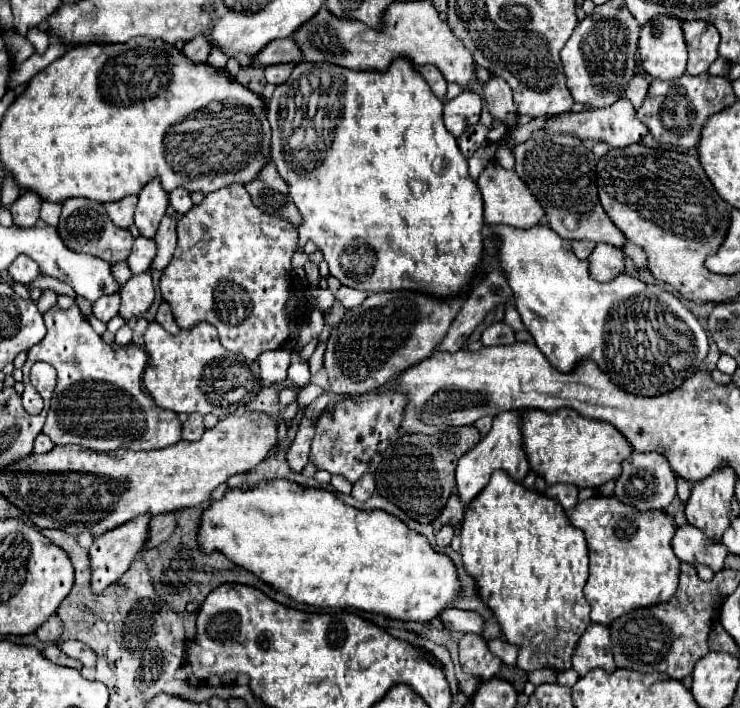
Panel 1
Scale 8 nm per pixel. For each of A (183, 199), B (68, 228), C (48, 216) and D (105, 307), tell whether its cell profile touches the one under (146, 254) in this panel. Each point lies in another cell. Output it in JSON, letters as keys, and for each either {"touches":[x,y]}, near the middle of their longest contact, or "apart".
{"A":"apart","B":{"touches":[130,249]},"C":"apart","D":"apart"}

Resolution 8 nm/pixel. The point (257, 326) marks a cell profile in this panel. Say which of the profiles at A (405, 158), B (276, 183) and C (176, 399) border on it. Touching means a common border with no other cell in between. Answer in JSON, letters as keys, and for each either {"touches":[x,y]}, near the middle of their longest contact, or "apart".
{"A":{"touches":[294,250]},"B":{"touches":[268,213]},"C":{"touches":[220,341]}}

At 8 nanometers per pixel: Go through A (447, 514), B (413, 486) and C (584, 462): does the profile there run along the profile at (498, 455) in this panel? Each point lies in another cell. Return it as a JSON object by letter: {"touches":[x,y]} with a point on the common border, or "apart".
{"A":{"touches":[460,498]},"B":{"touches":[459,460]},"C":{"touches":[522,440]}}

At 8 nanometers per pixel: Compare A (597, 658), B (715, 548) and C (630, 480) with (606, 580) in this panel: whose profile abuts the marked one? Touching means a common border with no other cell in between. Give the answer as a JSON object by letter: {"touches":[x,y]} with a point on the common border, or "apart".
{"A":{"touches":[600,623]},"B":{"touches":[673,548]},"C":{"touches":[635,507]}}

